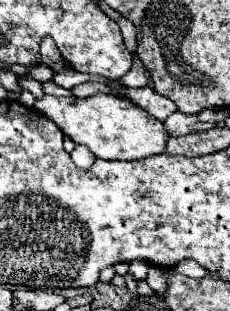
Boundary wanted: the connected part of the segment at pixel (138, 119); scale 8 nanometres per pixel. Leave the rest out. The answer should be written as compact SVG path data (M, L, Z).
M96 93L92 97L52 97L44 95L34 103L34 109L40 111L46 119L58 125L58 129L70 137L76 145L86 145L100 159L142 159L148 155L164 153L168 133L160 121L148 117L138 105L128 99Z

